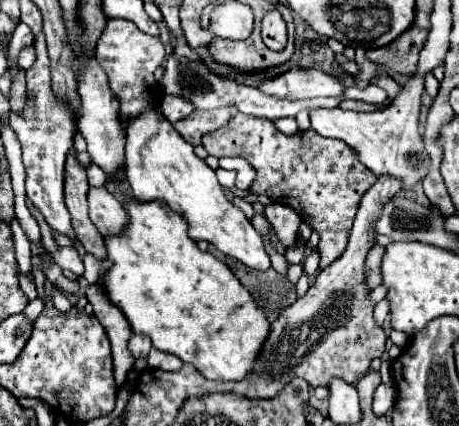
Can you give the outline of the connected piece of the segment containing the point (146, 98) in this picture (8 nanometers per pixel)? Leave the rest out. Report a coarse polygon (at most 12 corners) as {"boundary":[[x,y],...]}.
{"boundary":[[108,20],[96,46],[124,122],[160,104],[160,38]]}

